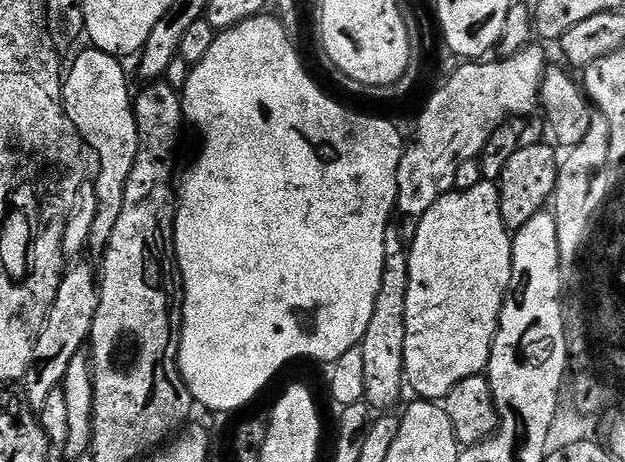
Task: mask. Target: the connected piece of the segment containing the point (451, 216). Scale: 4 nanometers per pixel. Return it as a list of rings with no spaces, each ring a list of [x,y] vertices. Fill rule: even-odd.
[[[482,180],[480,185],[462,193],[446,193],[424,213],[416,225],[413,242],[409,245],[409,261],[407,257],[403,265],[403,381],[408,388],[410,385],[417,392],[418,398],[437,403],[459,383],[473,381],[476,373],[484,374],[489,364],[489,348],[493,345],[493,330],[497,328],[503,286],[507,281],[507,253],[501,250],[503,226],[497,212],[496,184]]]

